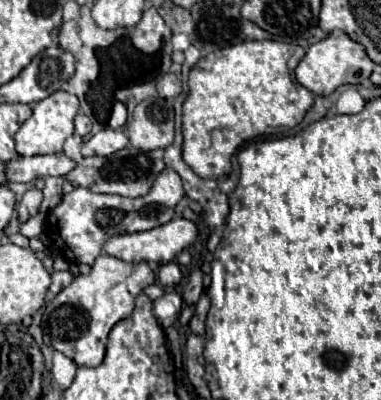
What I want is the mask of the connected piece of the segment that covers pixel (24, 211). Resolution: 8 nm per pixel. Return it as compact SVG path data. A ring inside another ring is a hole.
M37 188L27 190L27 192L23 194L21 204L19 204L19 210L17 210L17 212L19 212L19 220L21 220L21 222L25 222L27 218L35 216L35 214L37 214L37 210L39 210L41 200L43 200L43 192L41 192L41 190L37 190Z

